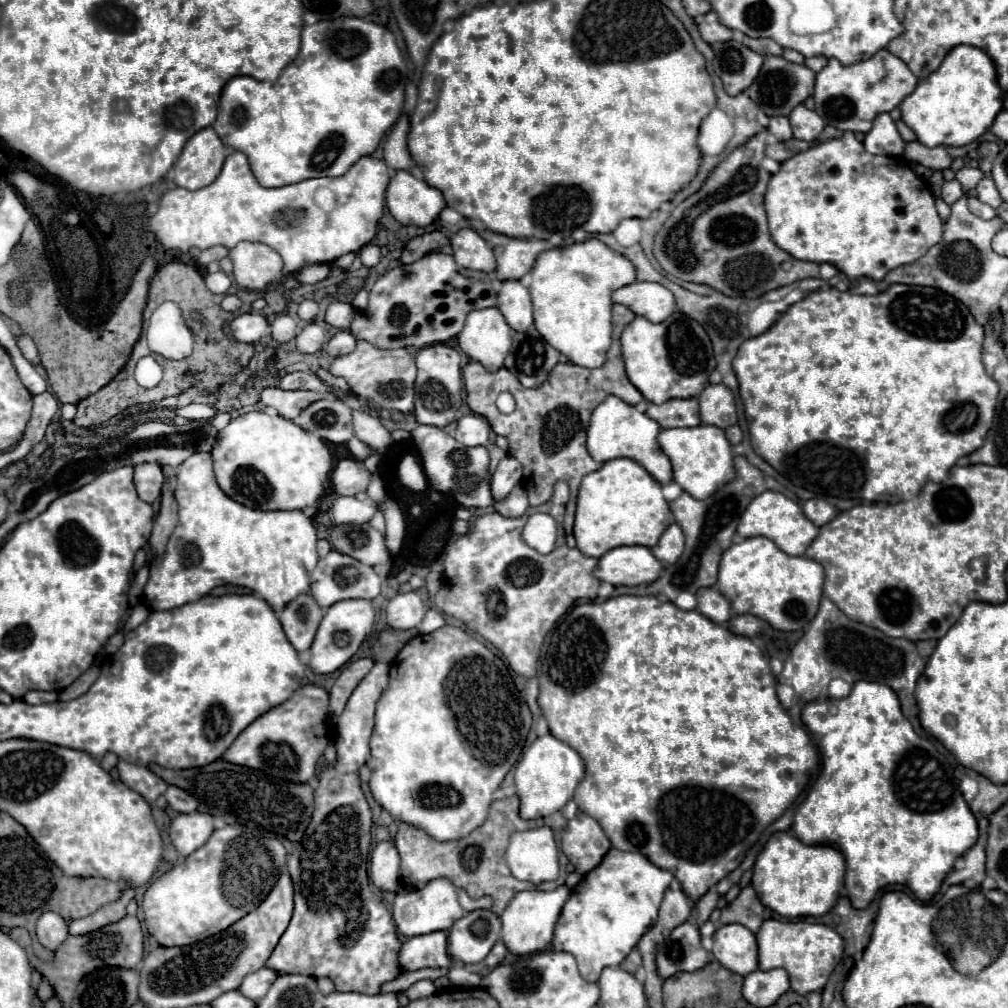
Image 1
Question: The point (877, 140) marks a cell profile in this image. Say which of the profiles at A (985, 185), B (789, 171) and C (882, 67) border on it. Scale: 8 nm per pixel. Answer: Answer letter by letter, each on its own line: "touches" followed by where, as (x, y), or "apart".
A: apart
B: touches (878, 154)
C: touches (874, 119)

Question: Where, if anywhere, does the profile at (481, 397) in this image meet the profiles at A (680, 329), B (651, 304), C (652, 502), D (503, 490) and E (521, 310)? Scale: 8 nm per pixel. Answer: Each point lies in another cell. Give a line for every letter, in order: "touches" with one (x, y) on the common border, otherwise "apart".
A: touches (623, 362)
B: touches (627, 307)
C: touches (579, 486)
D: touches (520, 464)
E: apart

